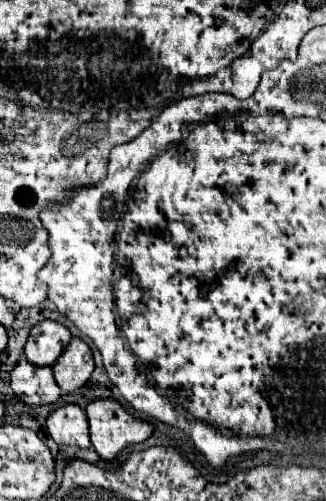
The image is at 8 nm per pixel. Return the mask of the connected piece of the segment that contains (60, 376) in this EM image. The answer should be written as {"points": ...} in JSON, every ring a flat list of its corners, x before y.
{"points":[[72,338,62,356,52,364,52,370,58,386,64,392,80,390,94,370,92,350,84,340]]}

